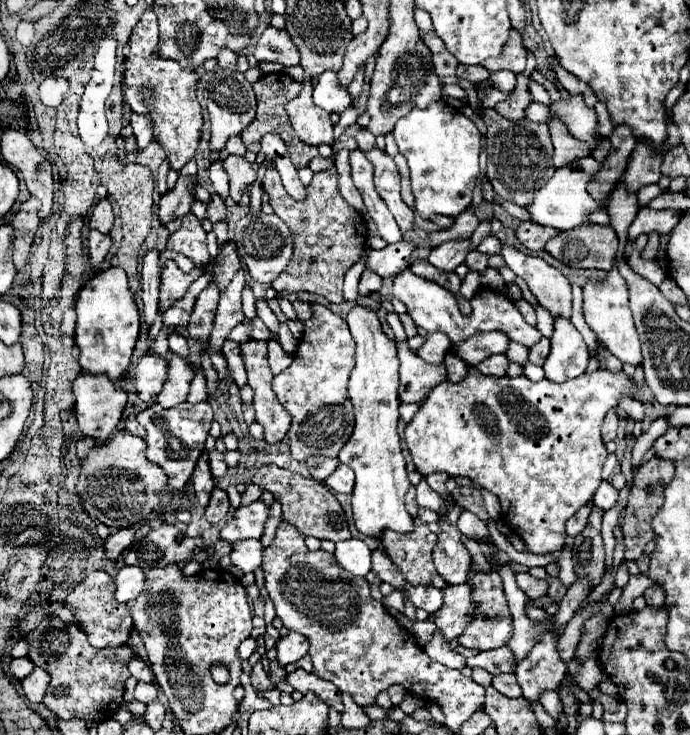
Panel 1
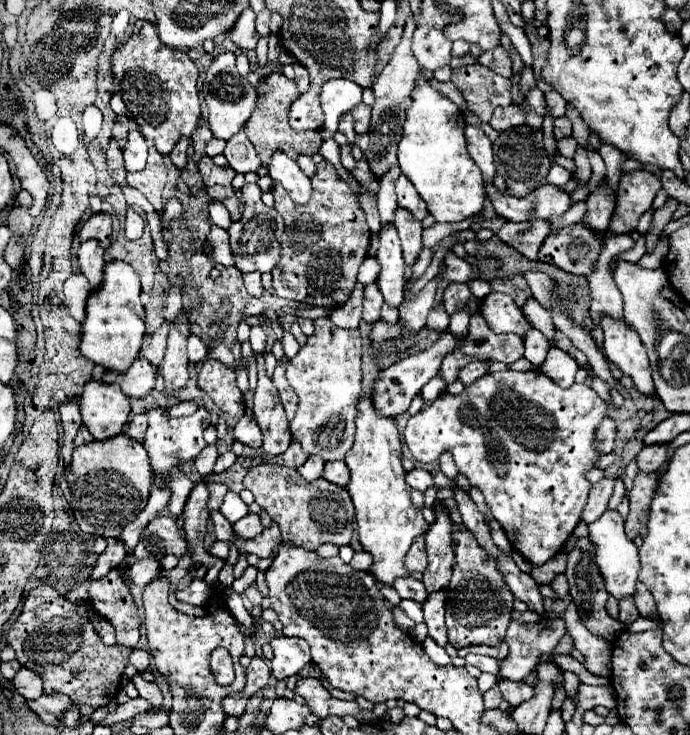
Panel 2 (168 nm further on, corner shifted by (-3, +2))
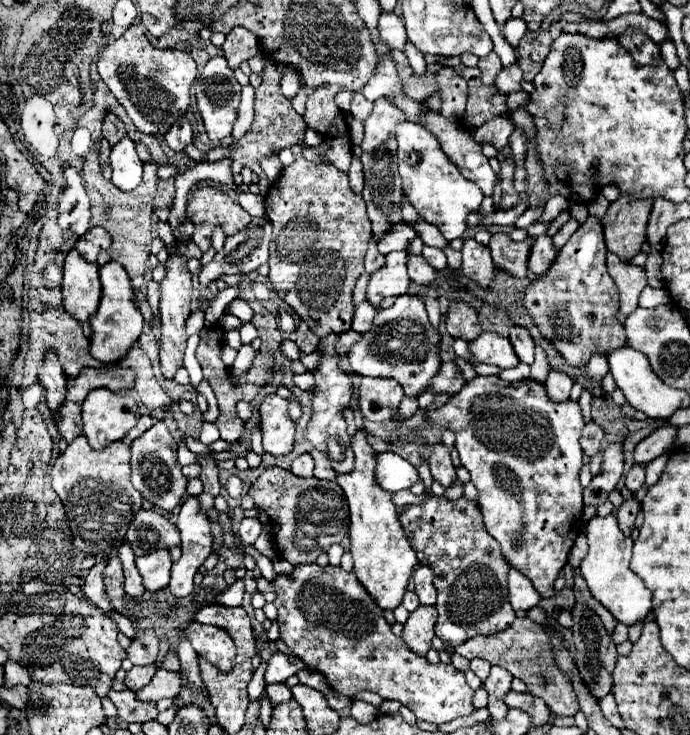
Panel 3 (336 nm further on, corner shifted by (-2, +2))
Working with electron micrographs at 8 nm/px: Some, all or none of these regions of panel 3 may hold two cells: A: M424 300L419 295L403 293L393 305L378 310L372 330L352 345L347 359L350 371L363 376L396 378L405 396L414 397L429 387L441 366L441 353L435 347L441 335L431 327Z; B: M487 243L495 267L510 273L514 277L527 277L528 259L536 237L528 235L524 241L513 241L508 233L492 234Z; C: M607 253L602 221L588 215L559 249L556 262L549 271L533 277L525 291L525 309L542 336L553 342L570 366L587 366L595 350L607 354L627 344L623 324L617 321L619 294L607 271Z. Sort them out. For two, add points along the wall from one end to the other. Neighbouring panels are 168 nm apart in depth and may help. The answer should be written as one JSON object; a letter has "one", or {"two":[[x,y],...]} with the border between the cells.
{"A":"one","B":"one","C":"one"}

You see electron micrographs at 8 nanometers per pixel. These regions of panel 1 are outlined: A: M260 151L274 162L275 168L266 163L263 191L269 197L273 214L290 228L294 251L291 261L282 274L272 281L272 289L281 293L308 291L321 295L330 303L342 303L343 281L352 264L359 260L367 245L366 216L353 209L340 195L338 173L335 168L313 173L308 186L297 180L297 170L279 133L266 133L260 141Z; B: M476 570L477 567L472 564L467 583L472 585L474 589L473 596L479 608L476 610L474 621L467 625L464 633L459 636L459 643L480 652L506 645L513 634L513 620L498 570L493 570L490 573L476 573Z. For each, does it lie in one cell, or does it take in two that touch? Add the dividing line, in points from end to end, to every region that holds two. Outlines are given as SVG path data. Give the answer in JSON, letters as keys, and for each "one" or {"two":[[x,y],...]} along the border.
{"A":{"two":[[275,167],[285,190],[293,198],[300,199],[303,197],[305,186]]},"B":"one"}

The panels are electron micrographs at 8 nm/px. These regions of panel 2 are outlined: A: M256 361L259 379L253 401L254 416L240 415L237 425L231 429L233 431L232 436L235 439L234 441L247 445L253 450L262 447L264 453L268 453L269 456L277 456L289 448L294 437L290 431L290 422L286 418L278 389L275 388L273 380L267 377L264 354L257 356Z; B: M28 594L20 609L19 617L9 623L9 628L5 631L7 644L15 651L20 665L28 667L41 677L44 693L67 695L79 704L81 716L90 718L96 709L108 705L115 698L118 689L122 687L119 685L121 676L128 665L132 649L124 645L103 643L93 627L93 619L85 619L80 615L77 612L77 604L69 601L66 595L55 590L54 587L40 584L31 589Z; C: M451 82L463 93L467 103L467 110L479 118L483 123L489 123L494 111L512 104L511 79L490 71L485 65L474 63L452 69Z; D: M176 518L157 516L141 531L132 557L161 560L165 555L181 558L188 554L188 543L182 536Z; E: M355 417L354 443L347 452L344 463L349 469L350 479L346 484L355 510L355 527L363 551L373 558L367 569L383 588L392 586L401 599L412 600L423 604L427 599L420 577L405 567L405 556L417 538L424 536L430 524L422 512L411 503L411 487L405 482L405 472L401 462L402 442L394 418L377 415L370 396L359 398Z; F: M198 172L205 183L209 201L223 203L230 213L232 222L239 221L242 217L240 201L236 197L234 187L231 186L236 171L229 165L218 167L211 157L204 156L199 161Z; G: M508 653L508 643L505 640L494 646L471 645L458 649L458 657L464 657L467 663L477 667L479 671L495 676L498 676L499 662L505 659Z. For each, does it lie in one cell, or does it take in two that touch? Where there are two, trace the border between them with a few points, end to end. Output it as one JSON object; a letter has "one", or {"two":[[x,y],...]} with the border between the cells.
{"A":{"two":[[254,416],[253,418],[260,430],[262,446]]},"B":"one","C":"one","D":"one","E":{"two":[[418,576],[398,577],[392,586]]},"F":"one","G":{"two":[[464,657],[470,653],[479,653],[492,656],[499,661]]}}

